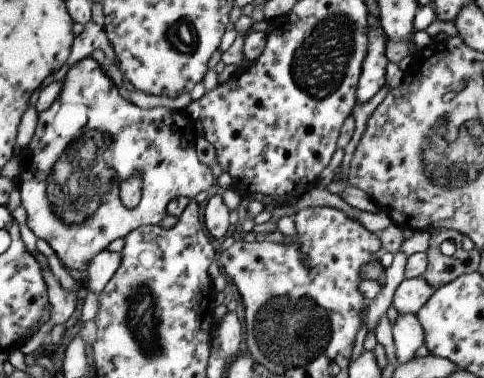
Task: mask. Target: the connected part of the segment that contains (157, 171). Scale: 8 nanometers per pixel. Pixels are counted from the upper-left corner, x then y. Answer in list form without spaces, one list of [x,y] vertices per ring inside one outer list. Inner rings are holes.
[[[88,56],[77,62],[63,79],[64,88],[60,98],[57,98],[57,108],[85,108],[85,120],[89,120],[89,124],[81,124],[81,128],[77,128],[77,132],[69,132],[69,128],[65,128],[65,124],[57,124],[57,120],[53,120],[53,108],[39,113],[39,121],[33,140],[26,148],[23,148],[17,157],[20,159],[21,171],[16,179],[16,184],[21,193],[21,205],[27,213],[27,226],[38,240],[49,243],[49,246],[55,251],[55,255],[59,258],[63,266],[67,269],[77,269],[79,271],[87,271],[93,258],[105,251],[109,244],[119,238],[125,239],[125,236],[137,229],[139,226],[156,226],[166,217],[166,208],[171,200],[176,200],[178,197],[186,197],[195,199],[201,192],[212,190],[214,184],[214,176],[212,169],[199,161],[195,143],[197,134],[195,133],[195,120],[185,110],[170,110],[163,106],[151,109],[141,109],[135,106],[133,101],[127,101],[118,92],[118,88],[113,84],[111,78],[102,70],[101,66],[91,57]],[[136,173],[140,173],[142,183],[142,196],[140,204],[133,209],[127,209],[120,200],[120,185],[121,182],[132,178]]]

